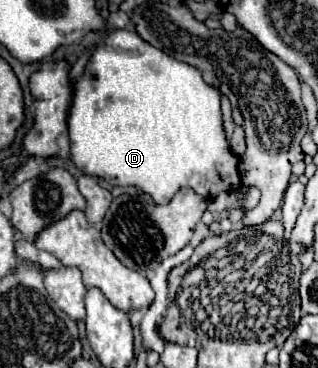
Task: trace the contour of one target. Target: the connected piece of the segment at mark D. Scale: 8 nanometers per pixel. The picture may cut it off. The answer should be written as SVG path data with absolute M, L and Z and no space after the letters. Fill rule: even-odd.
M115 29L115 31L109 33L109 37L105 39L105 47L101 47L93 53L93 57L89 59L89 63L85 67L85 75L77 81L75 97L73 97L73 105L71 105L71 113L69 113L69 137L71 137L71 159L83 173L101 177L111 185L139 187L147 195L151 195L153 201L159 203L159 205L167 203L173 197L175 189L183 189L183 187L195 187L195 191L199 195L203 195L205 199L213 199L221 191L231 191L231 189L241 187L241 179L239 179L239 171L237 171L239 159L231 153L229 143L227 143L225 133L223 133L219 91L213 89L211 85L207 85L201 79L201 73L197 69L193 69L191 65L185 65L185 63L161 53L159 49L153 49L149 43L141 41L141 37L137 33L129 33L127 29Z

